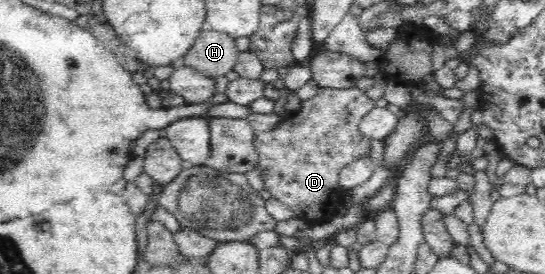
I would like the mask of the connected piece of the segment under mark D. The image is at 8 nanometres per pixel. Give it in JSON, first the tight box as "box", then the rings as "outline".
{"box":[255,88,376,227],"outline":[[[320,88],[318,94],[302,102],[301,110],[283,119],[277,128],[257,132],[255,151],[258,154],[256,168],[262,172],[264,185],[271,196],[284,202],[293,210],[295,217],[310,227],[333,218],[341,206],[342,186],[339,184],[340,172],[353,162],[371,153],[370,139],[359,130],[361,120],[376,108],[375,102],[367,97],[367,92],[359,88]]]}

